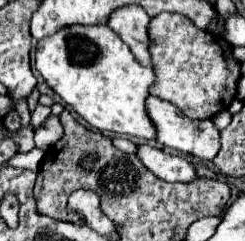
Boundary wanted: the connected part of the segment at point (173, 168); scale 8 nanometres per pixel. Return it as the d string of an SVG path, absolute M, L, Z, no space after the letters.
M136 145L136 157L160 179L164 181L182 181L188 183L192 179L196 179L194 167L178 157L178 155L170 155L162 149L150 147L150 145Z

